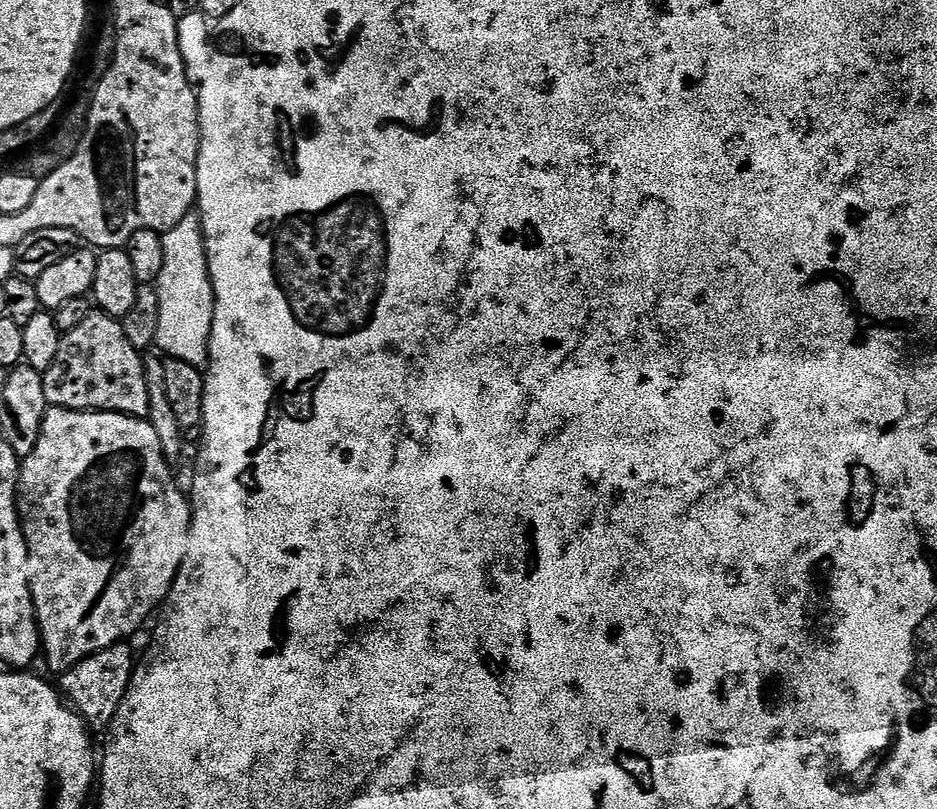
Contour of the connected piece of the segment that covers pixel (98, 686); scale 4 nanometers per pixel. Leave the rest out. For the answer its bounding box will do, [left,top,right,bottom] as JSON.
[59,642,138,730]

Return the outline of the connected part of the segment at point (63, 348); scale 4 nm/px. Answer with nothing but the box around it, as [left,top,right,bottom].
[43,310,150,417]

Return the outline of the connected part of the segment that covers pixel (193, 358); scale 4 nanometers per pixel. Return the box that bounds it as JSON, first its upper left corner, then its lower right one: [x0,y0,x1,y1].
[154,214,216,370]

